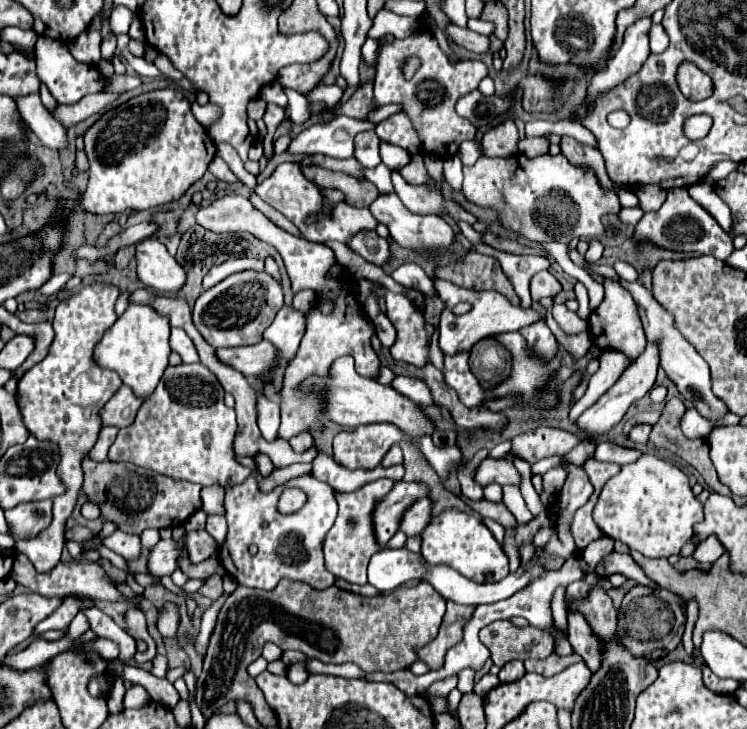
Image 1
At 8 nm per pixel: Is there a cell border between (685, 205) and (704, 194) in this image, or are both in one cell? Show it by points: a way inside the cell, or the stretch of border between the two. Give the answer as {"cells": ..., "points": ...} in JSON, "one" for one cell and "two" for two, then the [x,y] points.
{"cells":"two","points":[[687,188],[690,197],[696,203],[702,205],[722,226],[724,231],[730,233]]}

